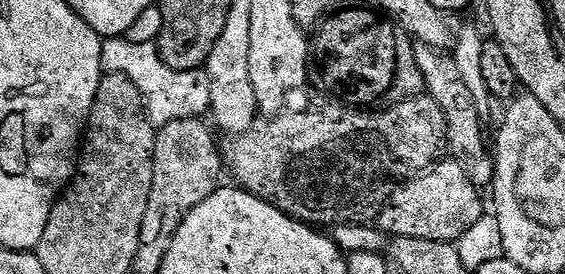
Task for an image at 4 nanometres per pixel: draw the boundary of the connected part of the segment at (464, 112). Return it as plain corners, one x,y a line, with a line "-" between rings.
414,44
415,59
423,73
428,96
431,96
439,107
442,107
448,123
448,150
460,162
471,183
479,190
488,190
493,183
495,173
494,154
485,141
483,118
478,113
471,91
463,82
452,54
435,49
427,44

